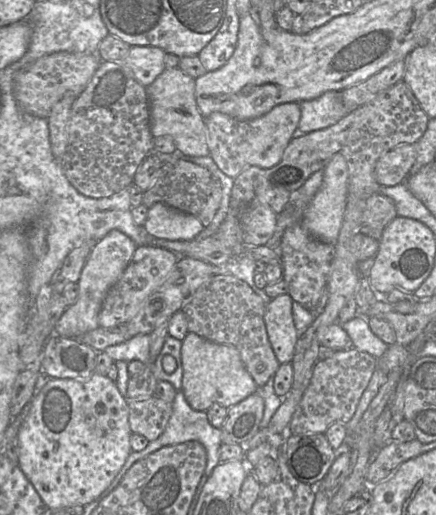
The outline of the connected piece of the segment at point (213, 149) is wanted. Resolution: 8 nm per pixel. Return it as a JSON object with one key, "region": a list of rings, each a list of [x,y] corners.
{"region":[[[283,103],[268,113],[249,120],[240,120],[220,112],[205,117],[209,155],[217,167],[231,178],[237,177],[250,166],[271,168],[278,164],[283,152],[293,139],[301,134],[297,131],[301,117],[299,103]]]}

